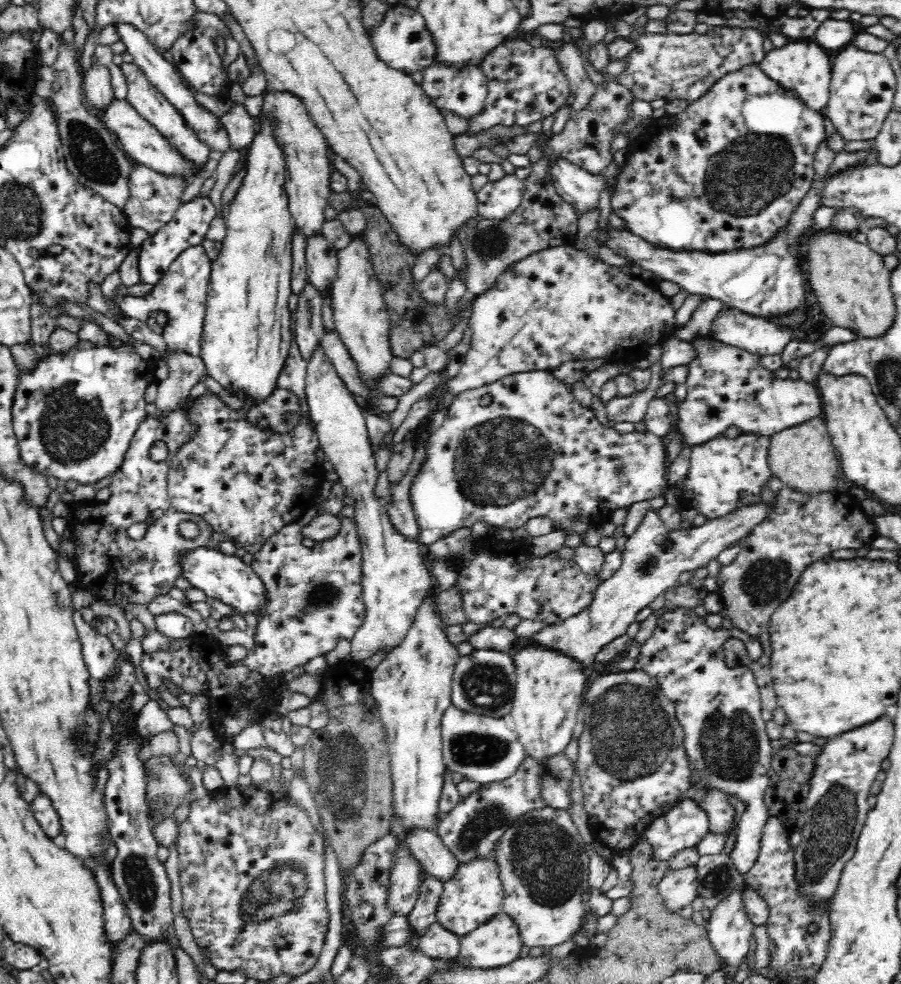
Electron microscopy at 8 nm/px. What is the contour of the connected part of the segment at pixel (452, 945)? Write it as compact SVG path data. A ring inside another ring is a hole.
M436 922L418 938L416 946L432 959L456 959L460 955L460 936Z

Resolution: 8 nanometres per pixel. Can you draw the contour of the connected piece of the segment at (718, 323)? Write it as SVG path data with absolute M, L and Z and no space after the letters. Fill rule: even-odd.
M728 308L716 314L711 326L710 335L714 339L760 356L781 354L793 340L792 331L782 323Z

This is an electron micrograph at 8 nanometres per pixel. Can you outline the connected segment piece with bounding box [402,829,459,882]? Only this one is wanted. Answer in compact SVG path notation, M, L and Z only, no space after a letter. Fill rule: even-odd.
M436 829L406 830L402 836L402 842L410 849L410 854L425 872L441 878L443 882L454 874L459 860L442 842Z

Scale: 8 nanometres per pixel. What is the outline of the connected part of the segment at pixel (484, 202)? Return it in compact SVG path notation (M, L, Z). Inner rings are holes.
M514 174L488 181L477 193L477 213L484 218L508 218L520 207L524 187Z

